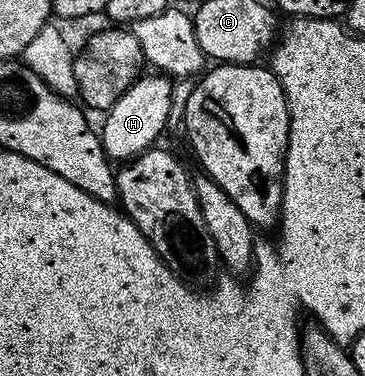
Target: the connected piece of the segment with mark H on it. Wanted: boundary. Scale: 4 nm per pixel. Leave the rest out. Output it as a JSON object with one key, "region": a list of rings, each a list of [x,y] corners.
{"region":[[[161,72],[149,73],[143,73],[135,79],[110,109],[105,111],[103,118],[106,119],[100,125],[100,137],[106,156],[111,160],[129,160],[143,154],[157,143],[154,141],[161,136],[162,129],[167,129],[175,83]]]}

